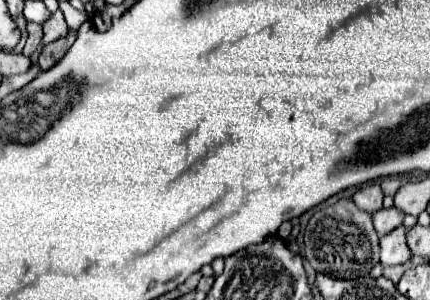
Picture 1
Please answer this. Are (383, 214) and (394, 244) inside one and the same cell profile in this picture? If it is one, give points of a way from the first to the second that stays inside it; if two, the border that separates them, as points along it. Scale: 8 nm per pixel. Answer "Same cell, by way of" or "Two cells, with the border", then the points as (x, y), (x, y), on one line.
Two cells, with the border (379, 238), (382, 238), (384, 235), (387, 235), (388, 233), (391, 233), (392, 231), (394, 231), (394, 229), (396, 229), (396, 227), (402, 225)

